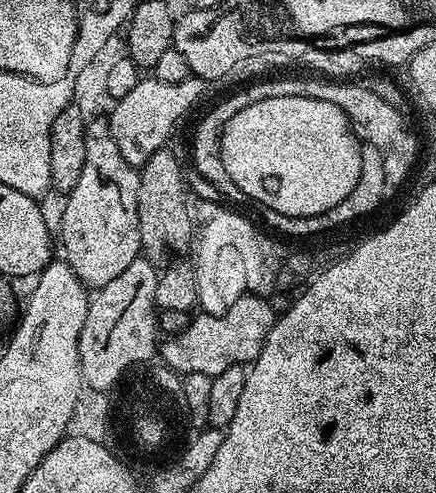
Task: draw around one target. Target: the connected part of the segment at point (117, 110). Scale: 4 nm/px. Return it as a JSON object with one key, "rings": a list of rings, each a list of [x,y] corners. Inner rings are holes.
{"rings":[[[153,76],[143,77],[128,92],[128,96],[113,103],[114,111],[108,115],[112,140],[120,148],[120,156],[135,168],[143,166],[157,150],[163,149],[174,134],[174,125],[193,108],[202,94],[203,79],[191,77],[180,84],[164,84]]]}

